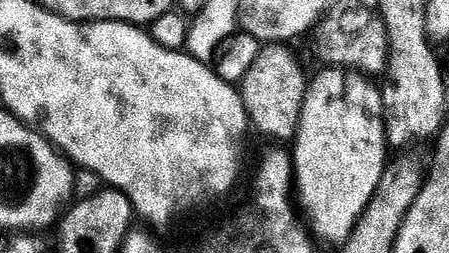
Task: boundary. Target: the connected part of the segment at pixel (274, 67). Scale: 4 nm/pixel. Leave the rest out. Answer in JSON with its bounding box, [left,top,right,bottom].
[239,45,309,140]

